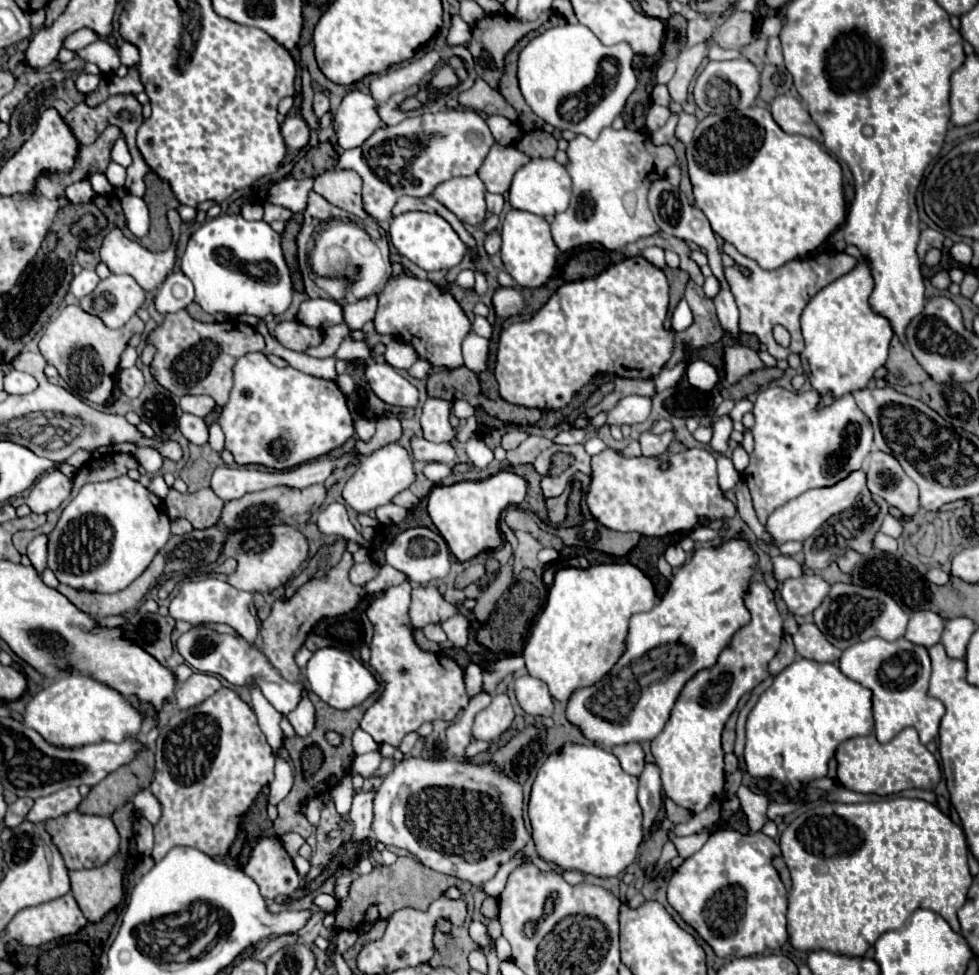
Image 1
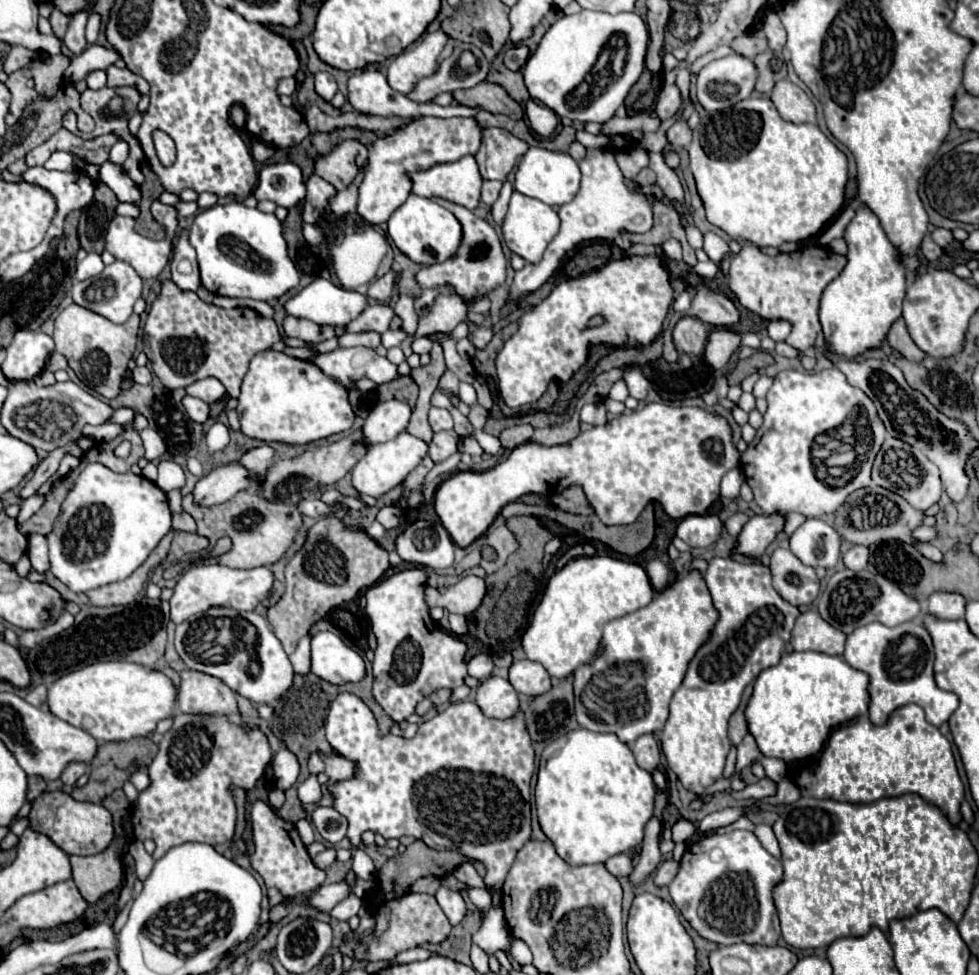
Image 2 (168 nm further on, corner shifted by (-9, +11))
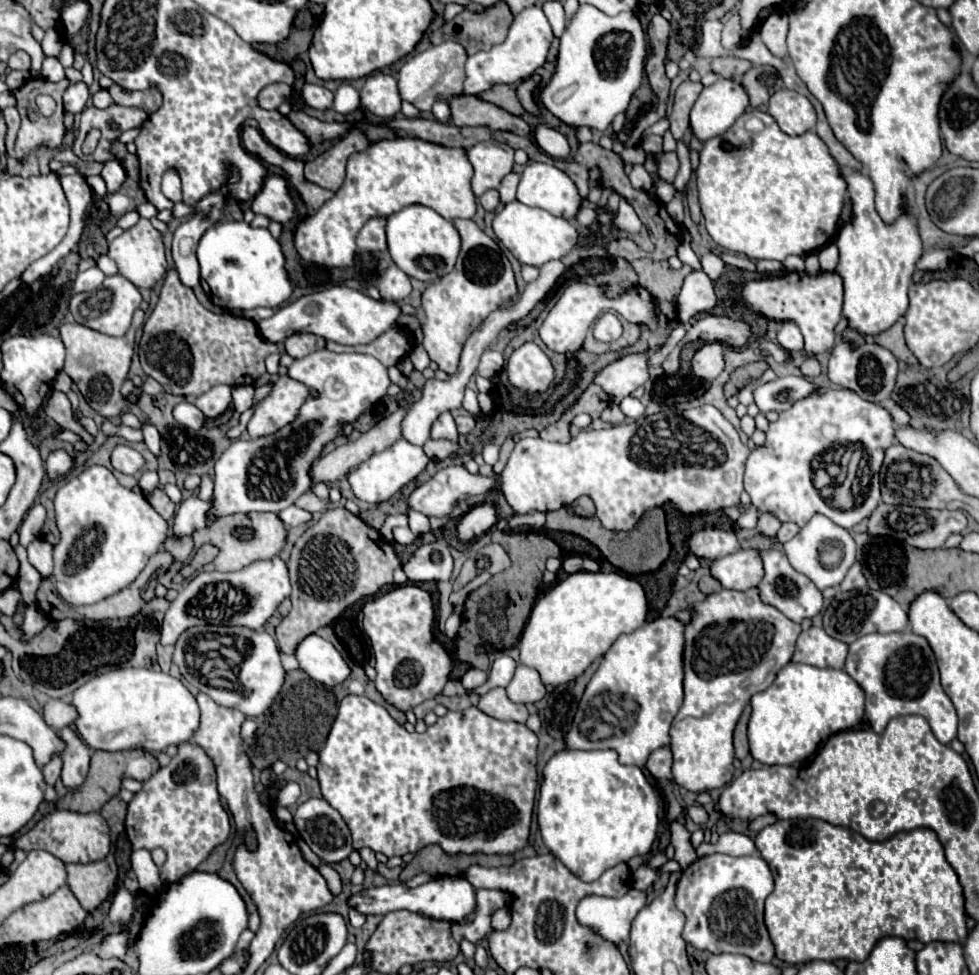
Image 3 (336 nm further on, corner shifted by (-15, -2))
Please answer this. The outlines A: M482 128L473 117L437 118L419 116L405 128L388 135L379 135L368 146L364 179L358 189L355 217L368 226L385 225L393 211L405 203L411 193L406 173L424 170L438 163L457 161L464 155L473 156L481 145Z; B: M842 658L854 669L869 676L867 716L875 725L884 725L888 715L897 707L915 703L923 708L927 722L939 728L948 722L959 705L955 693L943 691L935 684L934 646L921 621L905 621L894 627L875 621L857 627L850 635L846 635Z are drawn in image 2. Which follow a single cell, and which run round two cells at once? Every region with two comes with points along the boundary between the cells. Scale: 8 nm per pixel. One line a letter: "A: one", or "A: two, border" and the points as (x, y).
A: one
B: one

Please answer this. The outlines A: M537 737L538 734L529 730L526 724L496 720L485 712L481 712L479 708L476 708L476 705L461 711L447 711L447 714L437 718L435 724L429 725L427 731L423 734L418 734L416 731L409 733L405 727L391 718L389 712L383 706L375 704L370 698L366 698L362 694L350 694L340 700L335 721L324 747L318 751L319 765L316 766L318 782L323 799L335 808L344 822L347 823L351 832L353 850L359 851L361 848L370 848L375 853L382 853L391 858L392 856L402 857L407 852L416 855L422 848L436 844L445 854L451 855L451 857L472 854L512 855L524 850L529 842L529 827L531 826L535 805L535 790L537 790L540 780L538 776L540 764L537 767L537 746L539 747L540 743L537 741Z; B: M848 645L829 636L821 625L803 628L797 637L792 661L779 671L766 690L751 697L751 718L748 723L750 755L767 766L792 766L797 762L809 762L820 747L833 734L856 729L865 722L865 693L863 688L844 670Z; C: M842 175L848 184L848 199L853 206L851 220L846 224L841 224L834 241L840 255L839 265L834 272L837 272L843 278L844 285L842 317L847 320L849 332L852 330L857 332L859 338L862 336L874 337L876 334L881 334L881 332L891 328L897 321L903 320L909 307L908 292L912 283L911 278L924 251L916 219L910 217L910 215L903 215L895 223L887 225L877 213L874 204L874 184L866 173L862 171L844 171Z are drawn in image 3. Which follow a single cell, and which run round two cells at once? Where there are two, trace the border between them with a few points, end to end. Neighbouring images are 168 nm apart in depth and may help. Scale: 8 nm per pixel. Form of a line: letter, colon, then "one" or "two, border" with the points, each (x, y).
A: one
B: two, border (792, 661), (809, 663), (816, 667), (843, 669)
C: one

